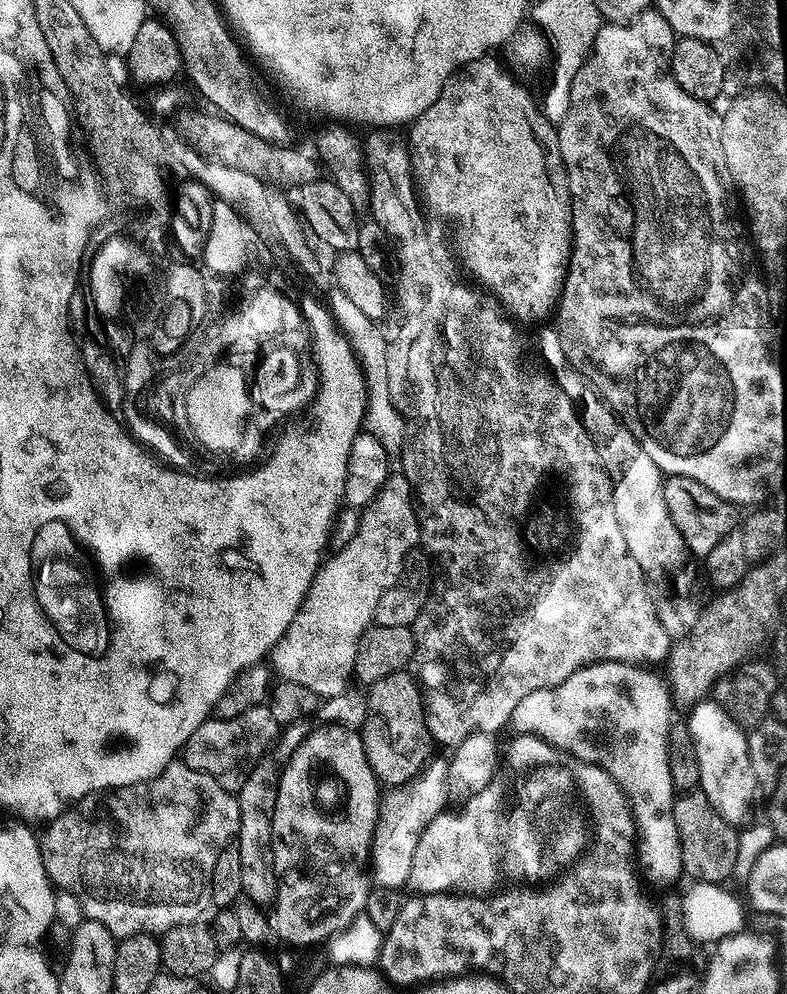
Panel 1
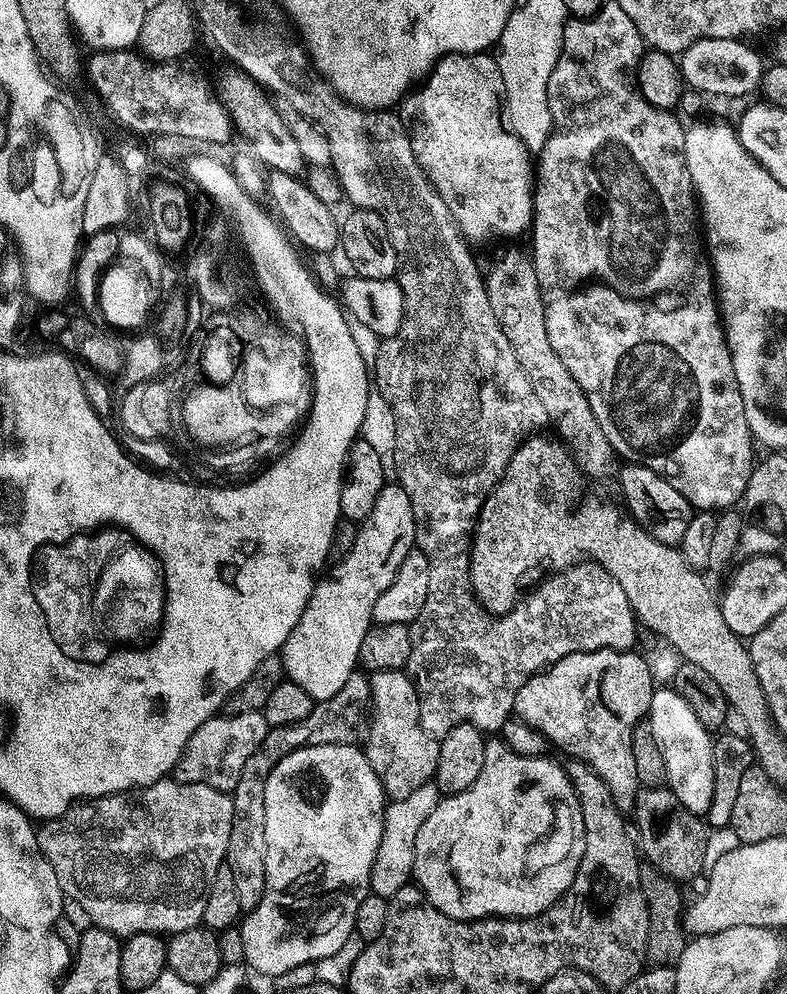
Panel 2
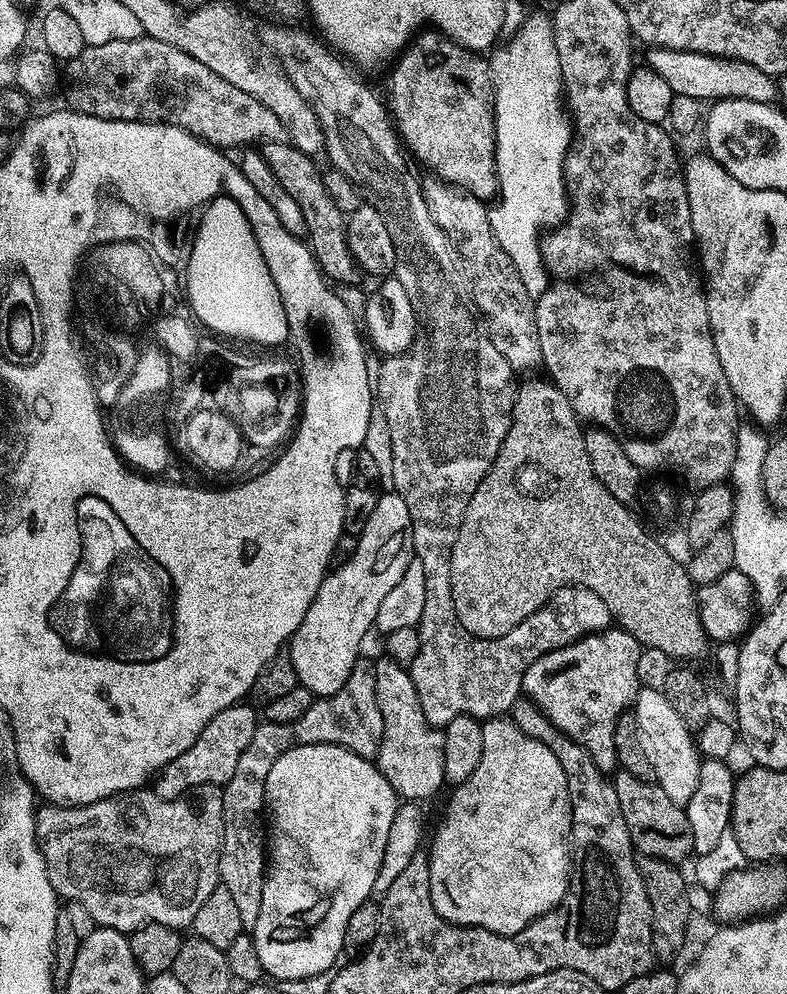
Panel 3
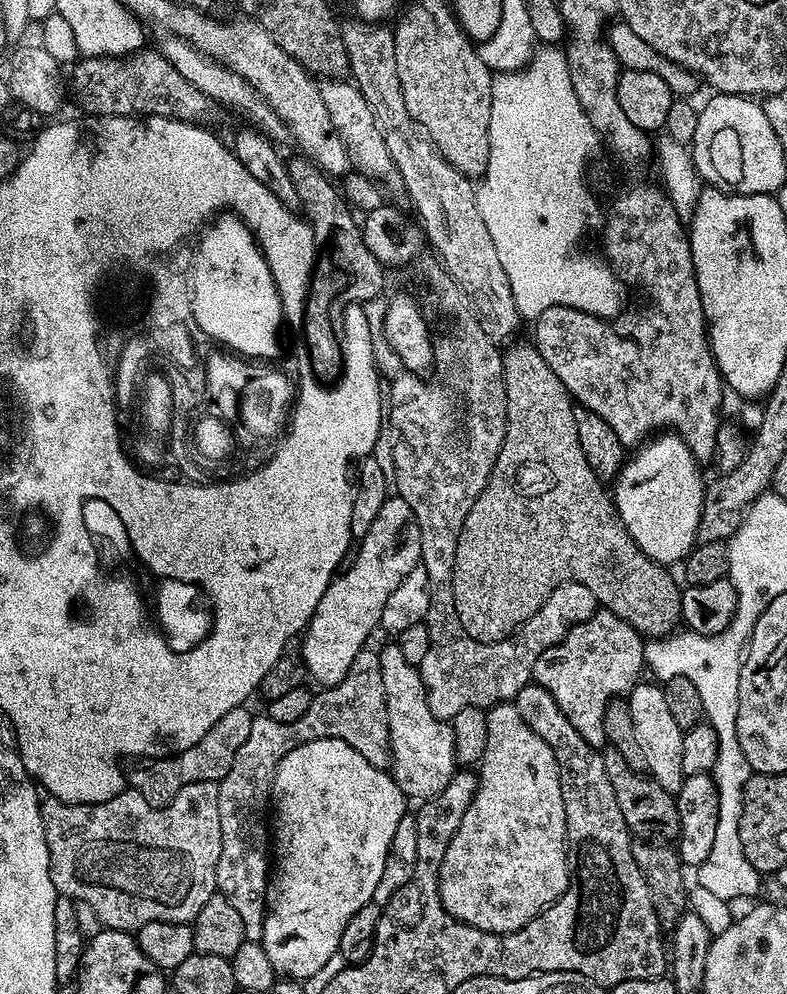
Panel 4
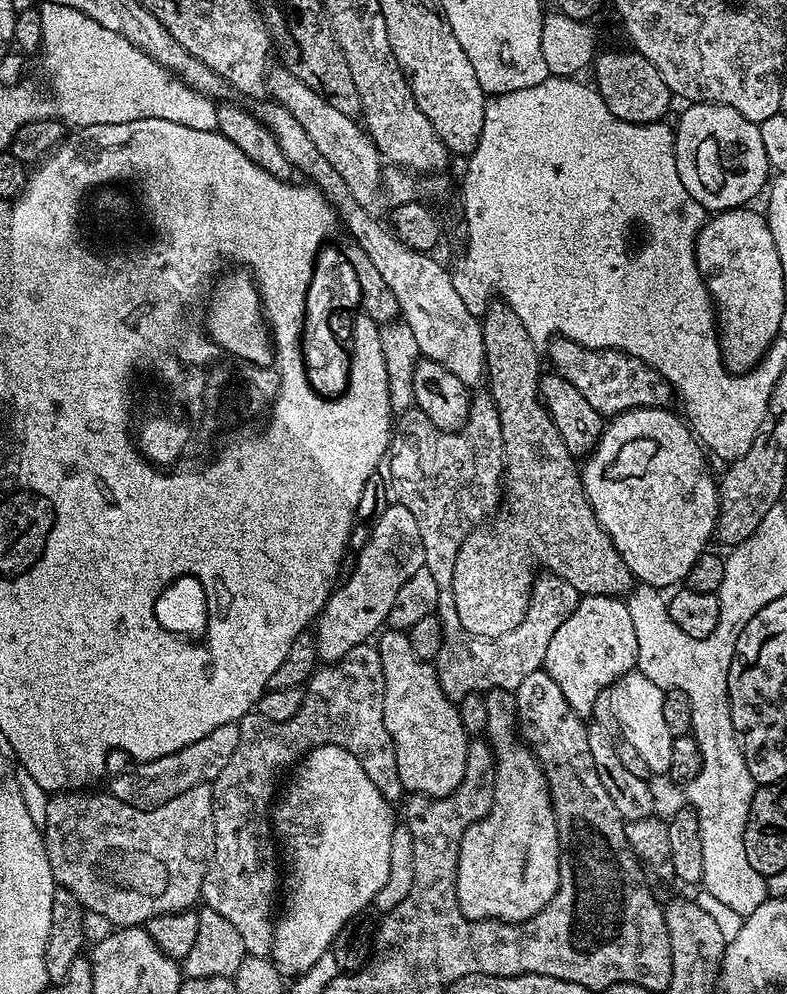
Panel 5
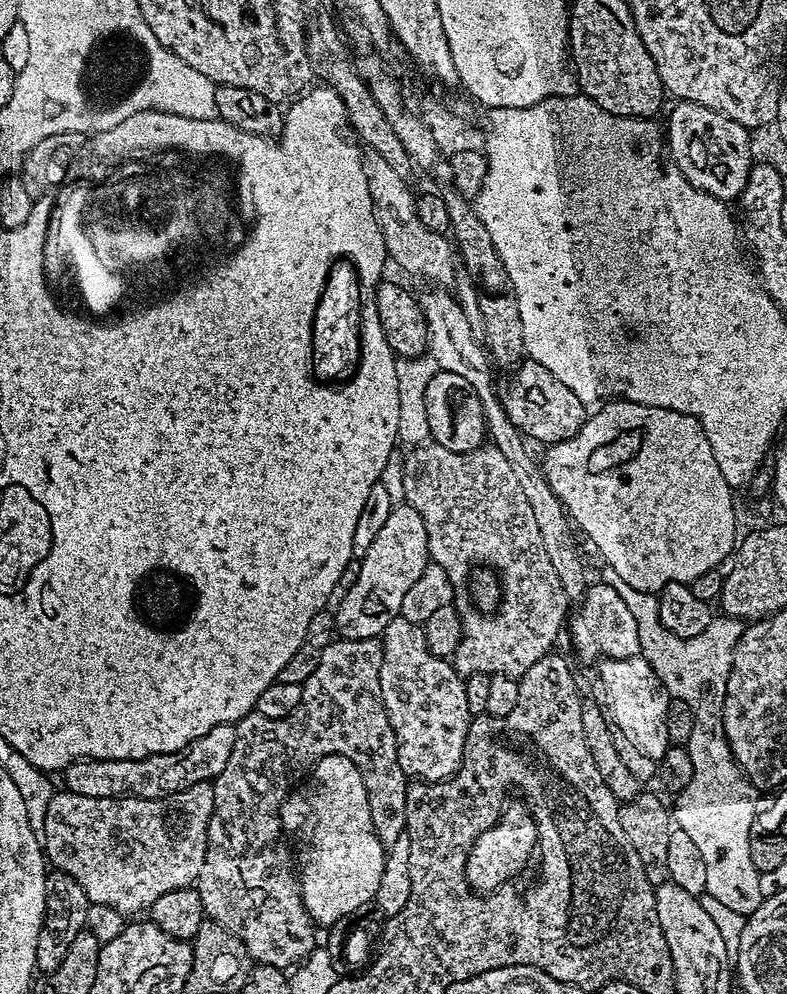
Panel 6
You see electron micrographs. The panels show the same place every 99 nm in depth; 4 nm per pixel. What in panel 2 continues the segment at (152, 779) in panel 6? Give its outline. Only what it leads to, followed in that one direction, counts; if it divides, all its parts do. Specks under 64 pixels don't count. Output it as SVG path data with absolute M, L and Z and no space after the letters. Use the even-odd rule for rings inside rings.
M263 712L250 714L217 714L211 716L186 742L186 750L178 758L174 769L174 778L179 784L205 784L231 794L242 778L242 766L246 758L258 750L258 746L268 736L268 723Z

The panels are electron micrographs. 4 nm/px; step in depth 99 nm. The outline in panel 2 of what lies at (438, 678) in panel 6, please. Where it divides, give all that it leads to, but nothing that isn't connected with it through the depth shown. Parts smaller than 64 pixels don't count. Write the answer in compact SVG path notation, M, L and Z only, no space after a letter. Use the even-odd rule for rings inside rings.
M404 670L373 672L372 724L362 751L368 757L372 773L384 785L385 797L414 794L418 786L429 783L436 775L438 744L420 725L420 699L412 677Z

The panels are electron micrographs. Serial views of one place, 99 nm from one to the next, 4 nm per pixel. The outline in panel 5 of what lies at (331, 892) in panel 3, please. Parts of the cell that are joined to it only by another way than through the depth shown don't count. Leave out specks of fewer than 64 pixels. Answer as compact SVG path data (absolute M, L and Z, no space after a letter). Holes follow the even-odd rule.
M319 744L314 750L310 750L304 755L303 760L295 765L294 771L291 773L292 781L288 784L288 789L275 801L274 811L271 813L270 819L274 829L275 839L278 841L278 852L282 857L282 868L288 873L282 876L282 900L284 896L284 913L279 913L278 919L274 924L272 934L272 950L270 959L276 965L281 976L285 978L295 978L301 976L306 970L310 970L310 966L314 966L314 962L318 962L318 958L322 958L322 954L326 954L336 940L338 930L342 930L342 926L346 926L346 922L350 922L352 916L359 916L365 911L364 908L373 903L378 894L378 890L382 890L382 886L386 882L386 878L390 874L390 834L394 827L394 819L392 820L393 805L378 790L376 783L366 774L366 770L362 770L362 766L358 762L358 758L354 758L354 754L350 754L350 750L346 750L342 746L334 746L333 744Z

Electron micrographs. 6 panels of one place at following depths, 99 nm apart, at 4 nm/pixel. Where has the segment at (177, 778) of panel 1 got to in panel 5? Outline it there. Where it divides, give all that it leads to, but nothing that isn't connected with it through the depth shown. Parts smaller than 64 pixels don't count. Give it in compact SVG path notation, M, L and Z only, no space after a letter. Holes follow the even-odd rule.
M199 784L182 794L178 798L170 798L157 808L135 808L132 804L127 804L118 799L117 796L105 794L105 796L91 796L88 790L73 790L70 792L57 792L49 795L46 806L46 822L42 825L44 833L44 845L46 854L50 862L50 870L54 874L59 887L70 890L74 898L85 910L94 914L102 914L110 918L114 926L144 926L150 918L158 914L170 914L171 912L183 912L191 909L195 900L201 899L200 891L204 885L204 879L208 873L208 865L212 862L212 852L216 849L216 835L214 834L214 814L212 813L212 786L211 784Z

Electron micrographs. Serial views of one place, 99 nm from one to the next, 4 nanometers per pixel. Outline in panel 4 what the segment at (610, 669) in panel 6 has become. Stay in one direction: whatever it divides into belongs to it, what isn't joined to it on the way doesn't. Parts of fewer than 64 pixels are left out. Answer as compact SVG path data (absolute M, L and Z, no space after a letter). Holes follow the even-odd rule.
M637 683L626 699L630 706L630 718L634 721L634 734L646 754L648 772L668 792L676 794L684 784L685 775L682 768L682 742L684 732L674 722L670 709L666 707L666 694L659 683Z

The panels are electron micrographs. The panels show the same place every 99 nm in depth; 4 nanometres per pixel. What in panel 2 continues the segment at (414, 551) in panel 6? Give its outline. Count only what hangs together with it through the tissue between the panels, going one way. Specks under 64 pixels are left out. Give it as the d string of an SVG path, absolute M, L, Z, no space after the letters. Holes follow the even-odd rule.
M399 482L385 483L384 489L378 494L374 502L374 510L364 520L359 521L356 537L348 548L341 564L327 569L328 576L321 575L312 587L310 598L306 602L306 610L302 610L302 618L290 630L282 649L284 672L287 679L293 680L306 694L310 694L313 702L329 700L346 686L346 678L357 671L362 638L366 638L369 628L373 627L372 611L374 602L394 582L394 574L402 567L404 560L413 551L416 542L416 523L414 510L410 506L410 498Z

